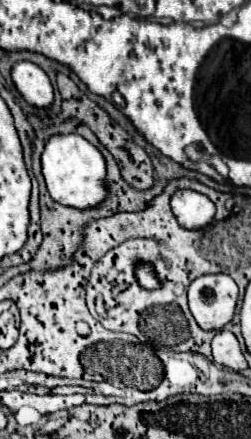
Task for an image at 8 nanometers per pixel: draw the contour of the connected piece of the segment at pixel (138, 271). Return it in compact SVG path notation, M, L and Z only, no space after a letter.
M145 260L135 262L135 278L137 278L139 286L145 290L157 290L163 286L161 278L155 272L155 266L151 262L145 262Z

